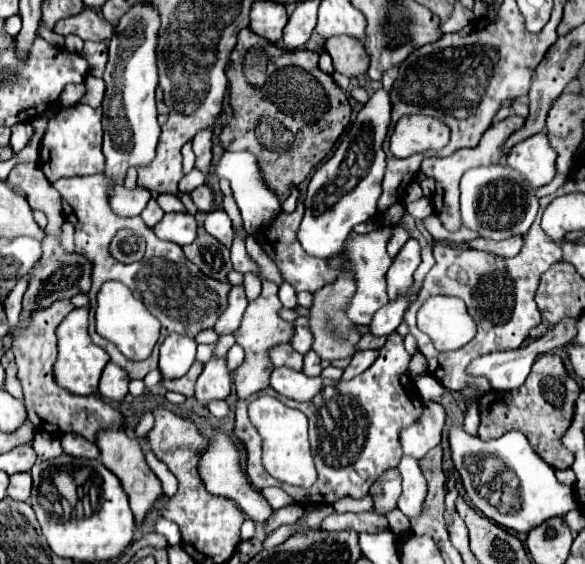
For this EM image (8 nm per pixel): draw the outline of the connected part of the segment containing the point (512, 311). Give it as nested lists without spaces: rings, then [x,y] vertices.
[[[546,196],[540,199],[538,216],[532,222],[530,230],[522,236],[524,246],[522,246],[520,254],[516,254],[514,258],[500,258],[500,256],[488,254],[488,252],[480,252],[480,250],[454,250],[448,246],[434,246],[436,264],[428,272],[428,280],[424,280],[418,302],[422,304],[430,296],[438,296],[438,294],[456,296],[466,302],[470,316],[478,322],[478,334],[470,344],[466,344],[454,352],[438,352],[432,342],[426,342],[426,334],[418,330],[416,314],[412,314],[412,310],[406,312],[406,322],[408,322],[410,334],[416,336],[418,350],[428,360],[428,374],[434,376],[444,388],[458,392],[466,384],[472,384],[480,390],[480,394],[486,394],[490,390],[490,386],[484,384],[482,378],[468,378],[468,372],[466,372],[468,362],[472,362],[472,358],[478,358],[480,354],[520,348],[522,342],[528,338],[530,328],[540,324],[542,318],[540,318],[540,310],[534,302],[534,294],[540,284],[540,276],[552,264],[556,264],[562,256],[558,244],[540,228],[542,212],[553,198]]]

